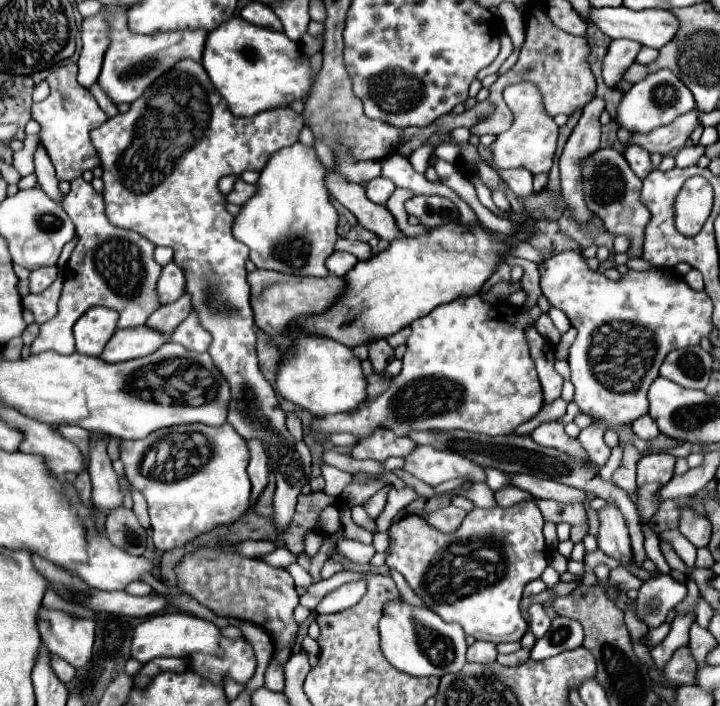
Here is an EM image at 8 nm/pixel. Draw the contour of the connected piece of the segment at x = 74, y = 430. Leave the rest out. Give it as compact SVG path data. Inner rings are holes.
M64 426L58 427L59 433L66 439L72 441L82 451L86 459L86 466L89 464L88 447L90 432L79 426Z

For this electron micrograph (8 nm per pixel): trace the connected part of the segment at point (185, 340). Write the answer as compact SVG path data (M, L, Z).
M194 309L190 311L190 315L176 327L174 335L170 337L170 341L184 345L190 351L196 353L204 353L212 341L210 333L204 331L204 327L198 323L198 315L194 315Z

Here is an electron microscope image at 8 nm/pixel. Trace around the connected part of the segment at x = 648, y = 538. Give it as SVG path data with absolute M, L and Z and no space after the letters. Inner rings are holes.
M642 529L644 531L644 549L646 549L646 555L650 561L656 563L656 567L662 571L662 573L670 573L670 567L664 559L664 555L660 553L660 539L656 533L652 533L650 529Z

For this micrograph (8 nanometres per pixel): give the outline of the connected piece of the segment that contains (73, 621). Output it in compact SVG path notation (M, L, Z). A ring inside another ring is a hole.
M38 611L38 629L44 645L76 669L90 663L90 651L94 647L96 623L94 619L72 617L64 611Z

